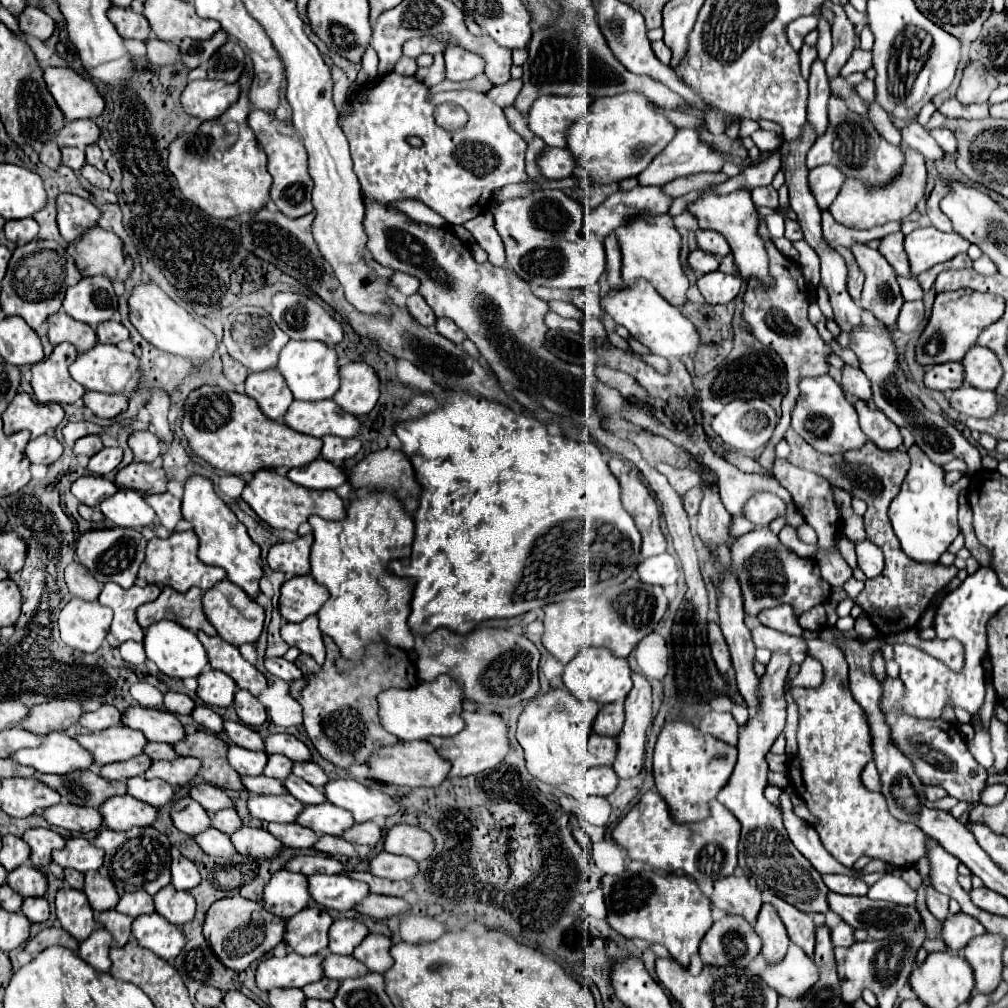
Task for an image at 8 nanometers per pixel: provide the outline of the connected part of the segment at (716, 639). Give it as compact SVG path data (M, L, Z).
M709 622L709 646L711 646L711 654L719 672L727 674L733 668L733 664L731 664L731 654L729 654L729 648L727 648L725 636L721 634L719 624Z

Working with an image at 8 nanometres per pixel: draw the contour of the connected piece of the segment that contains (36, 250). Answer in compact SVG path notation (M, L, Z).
M33 240L17 246L9 270L1 282L1 310L7 316L21 316L33 330L37 330L49 314L59 312L65 290L81 280L81 274L71 254L57 242Z

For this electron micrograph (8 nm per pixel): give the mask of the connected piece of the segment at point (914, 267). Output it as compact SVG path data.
M933 226L917 228L905 236L905 252L909 256L911 272L919 276L939 262L947 262L961 252L967 252L969 242L959 234L941 232Z

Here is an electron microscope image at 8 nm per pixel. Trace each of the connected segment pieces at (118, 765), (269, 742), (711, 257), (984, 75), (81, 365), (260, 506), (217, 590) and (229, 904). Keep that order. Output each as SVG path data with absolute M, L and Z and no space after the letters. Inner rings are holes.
M139 754L137 758L131 758L131 760L125 760L125 762L111 762L111 764L105 764L99 768L99 774L101 778L105 780L127 780L127 778L133 778L133 776L141 776L151 764L151 758L147 758L145 754Z
M269 734L269 736L263 738L263 742L265 742L265 752L267 754L283 754L293 762L311 760L311 754L309 754L307 746L291 734Z
M701 248L693 250L689 254L689 266L701 276L701 274L709 274L709 272L715 272L719 268L719 258L715 254L709 254Z
M969 62L969 66L963 72L961 84L957 88L957 100L961 104L987 102L989 100L989 94L997 86L999 86L997 80L979 62Z
M95 344L91 350L81 352L77 360L69 366L73 380L77 380L85 390L99 390L109 394L129 396L139 380L139 364L131 352L121 352L113 344Z
M261 468L253 474L253 478L245 484L241 498L271 528L287 528L287 530L295 532L299 528L299 524L307 522L307 518L313 514L317 514L325 520L345 518L345 504L335 494L335 490L309 490L305 486L297 486L287 476L279 476L275 470L269 470L269 468Z
M229 580L217 582L211 590L207 590L203 594L203 612L205 612L207 620L215 626L215 630L219 632L219 636L223 640L231 642L233 646L255 644L257 638L261 636L263 620L265 620L263 608L255 600L251 600L239 586L235 586Z
M233 896L233 898L217 900L207 910L203 934L205 934L205 940L211 944L213 952L217 954L217 958L221 958L221 962L227 968L241 972L251 962L263 958L271 948L275 948L283 940L285 922L287 922L285 918L269 912L263 904L251 902L241 896Z

